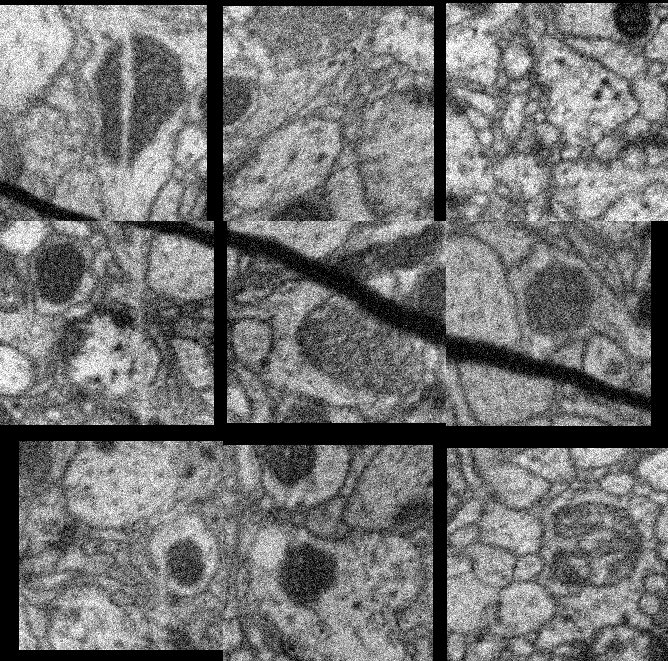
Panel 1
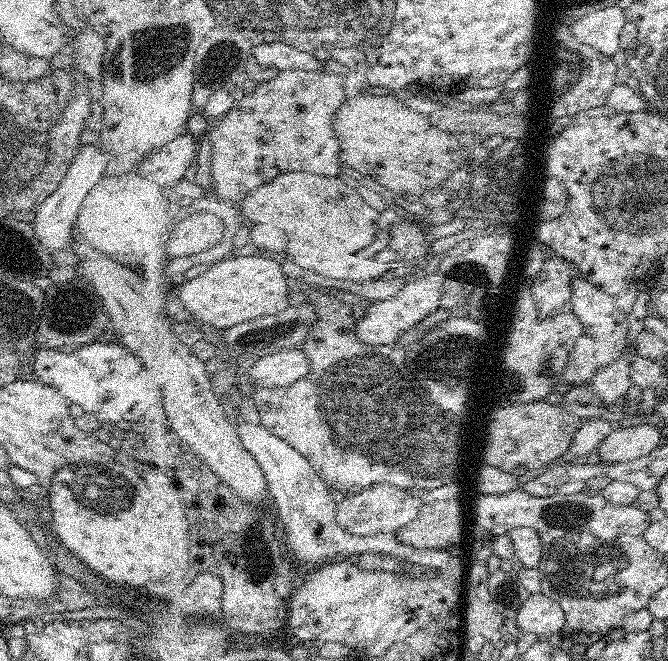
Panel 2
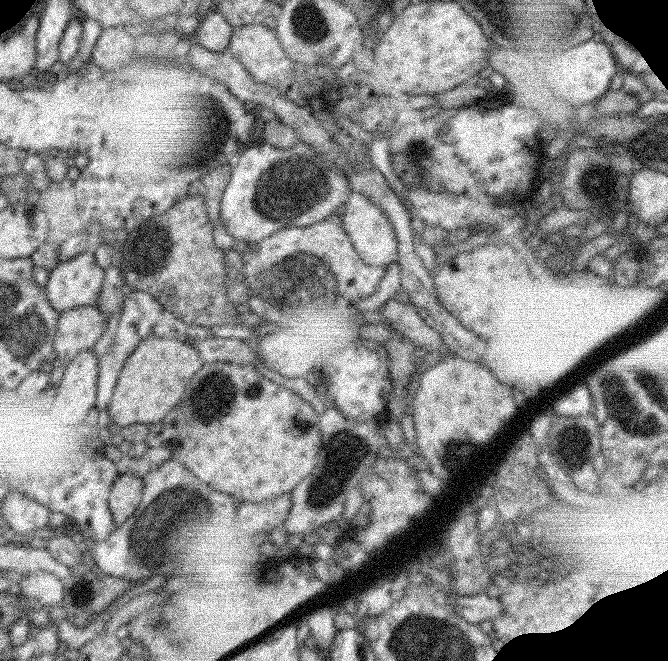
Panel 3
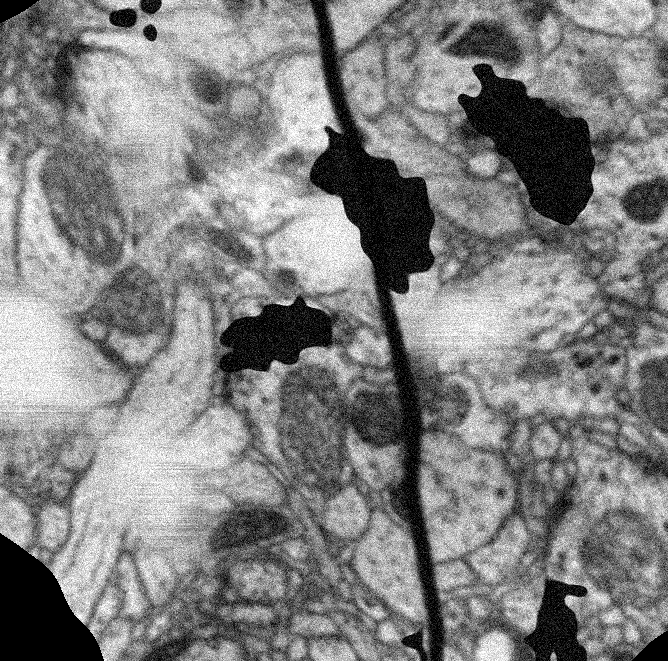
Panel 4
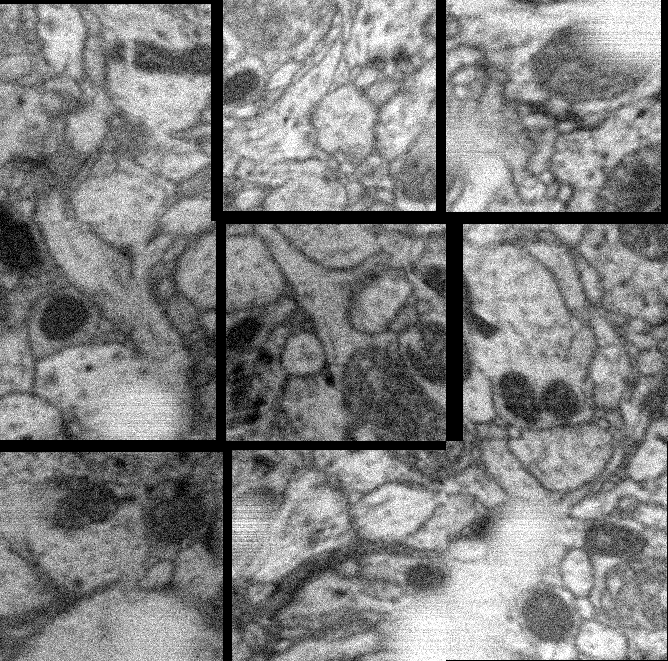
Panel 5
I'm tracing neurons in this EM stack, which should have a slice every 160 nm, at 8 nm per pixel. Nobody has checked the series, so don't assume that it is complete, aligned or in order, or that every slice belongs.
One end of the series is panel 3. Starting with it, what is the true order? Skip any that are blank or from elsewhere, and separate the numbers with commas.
3, 1, 2, 5, 4

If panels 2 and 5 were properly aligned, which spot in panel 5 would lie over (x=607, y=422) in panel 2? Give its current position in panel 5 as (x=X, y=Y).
(x=616, y=442)

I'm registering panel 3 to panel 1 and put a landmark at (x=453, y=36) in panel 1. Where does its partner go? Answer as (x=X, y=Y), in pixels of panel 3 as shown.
(x=395, y=599)

